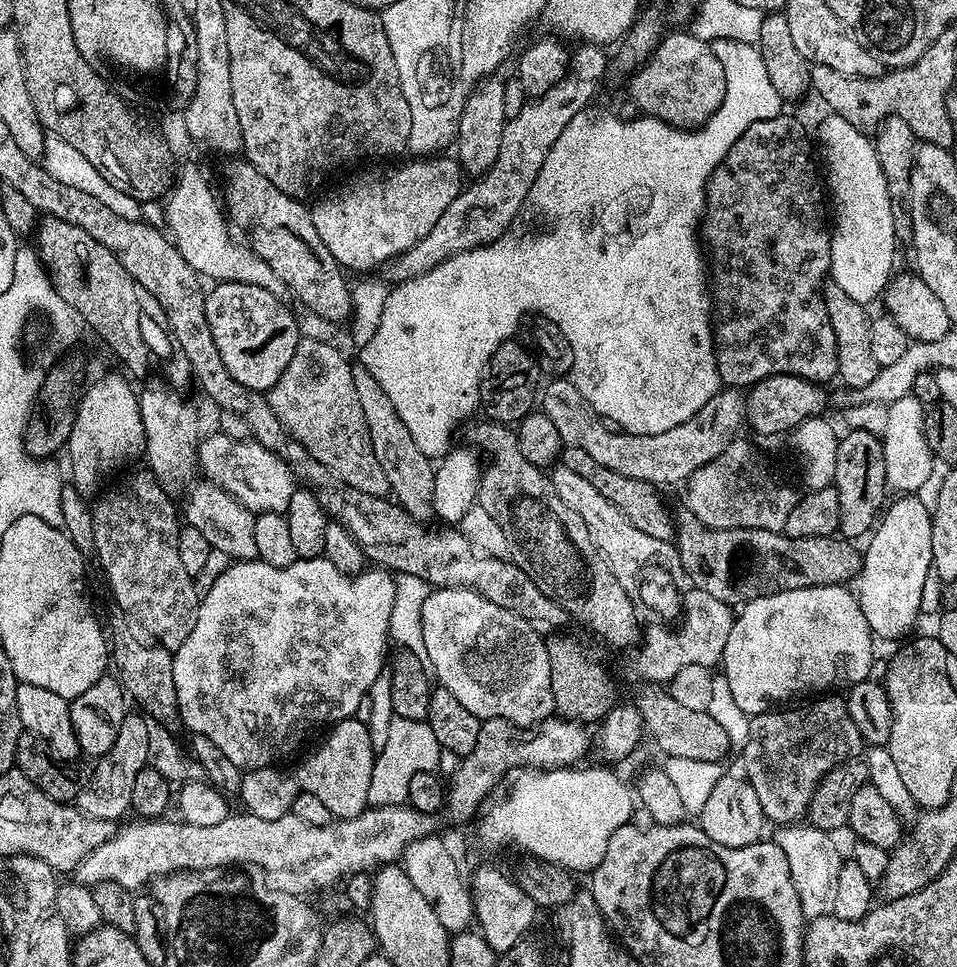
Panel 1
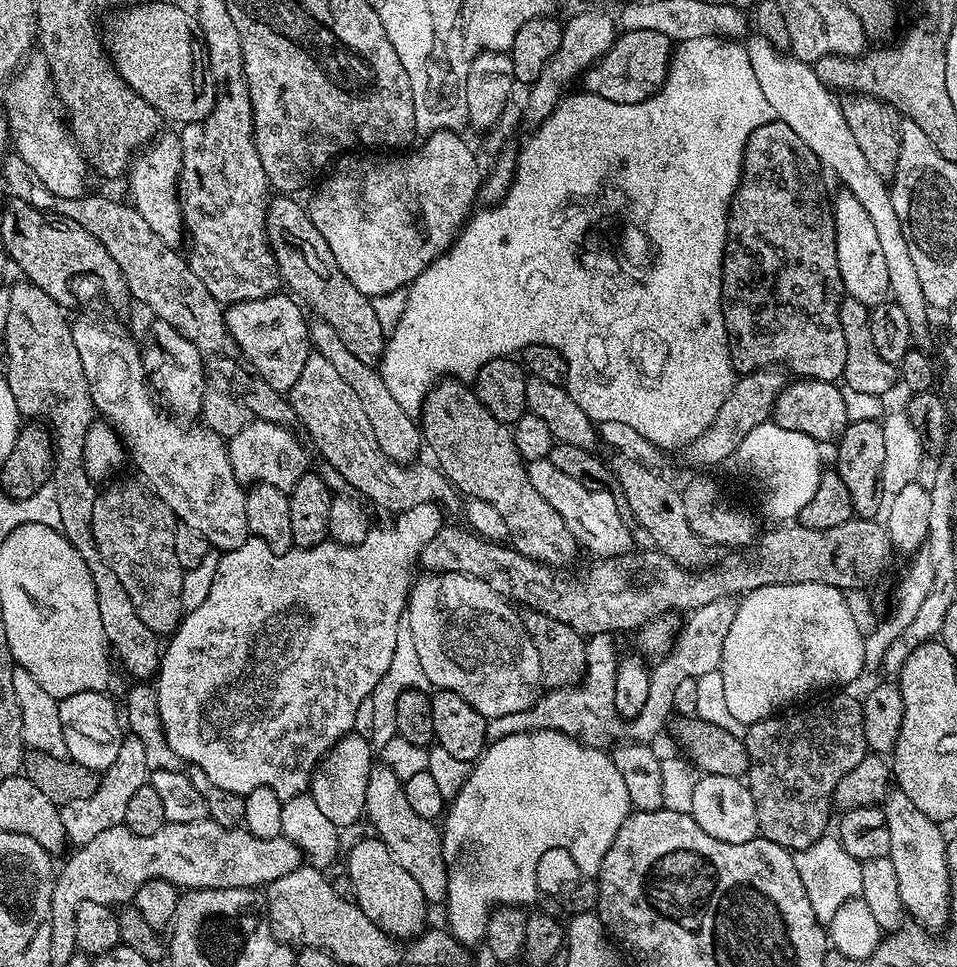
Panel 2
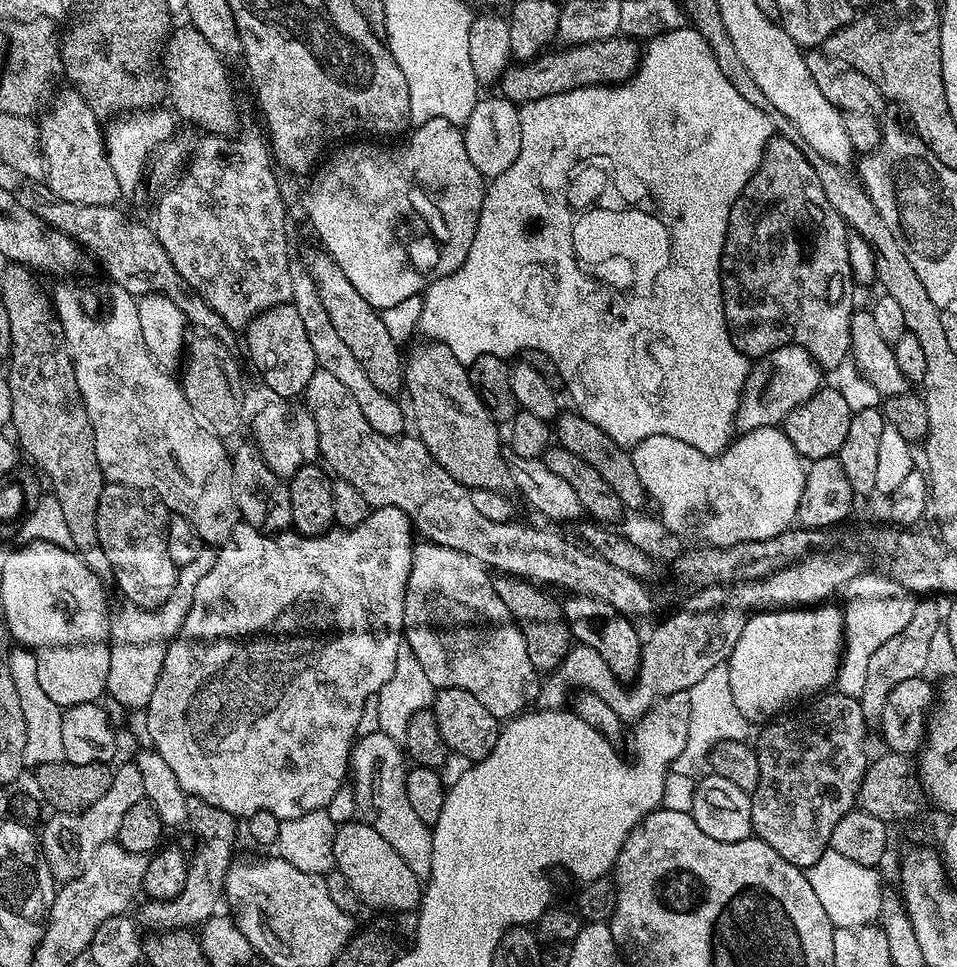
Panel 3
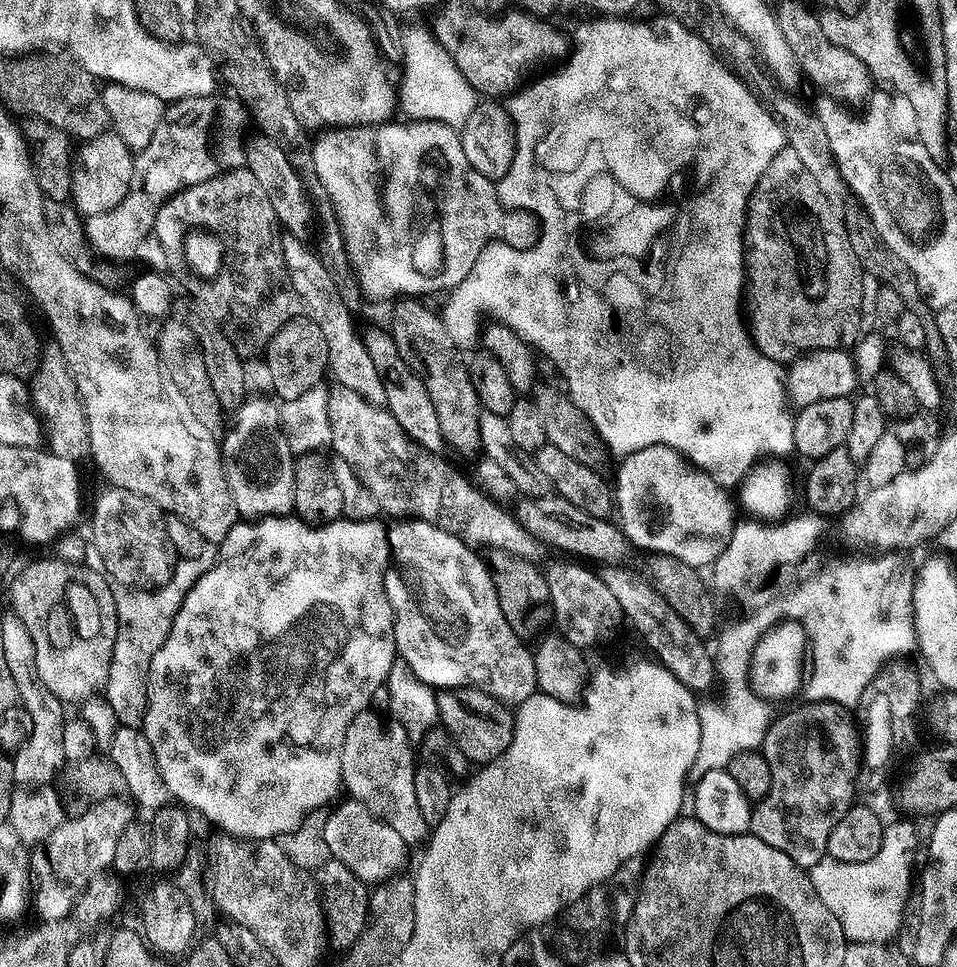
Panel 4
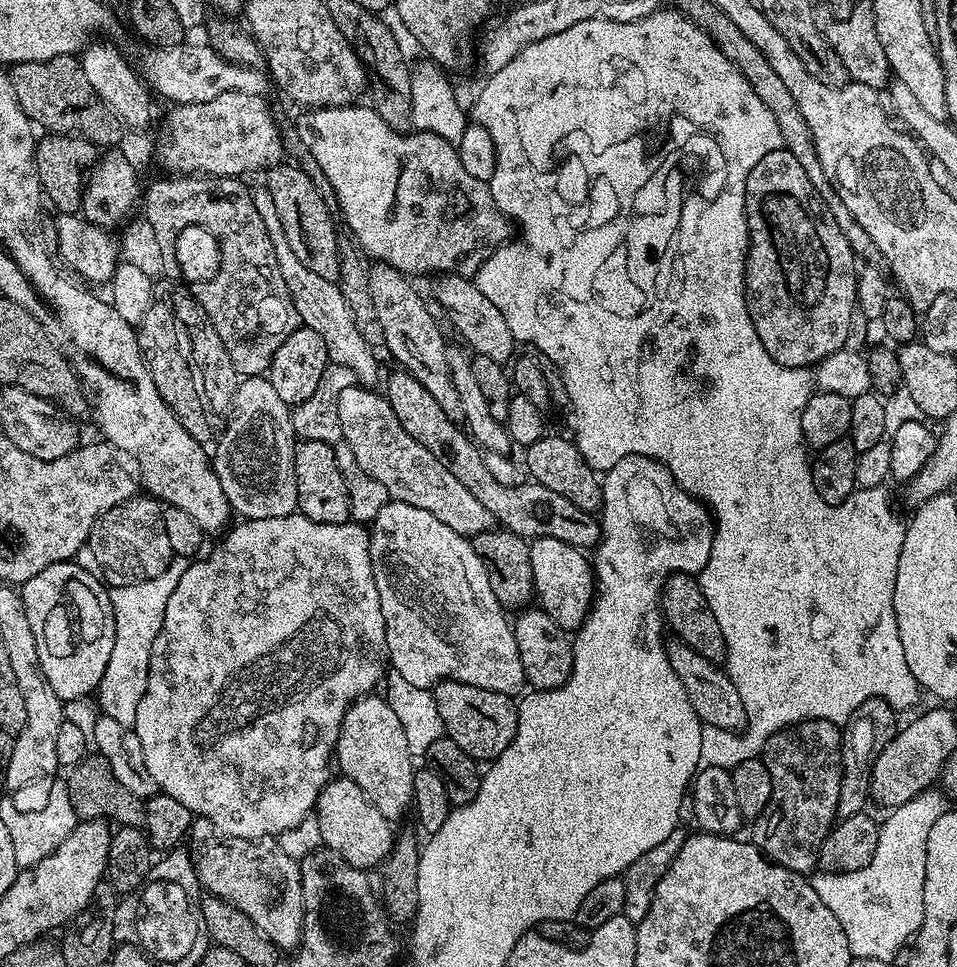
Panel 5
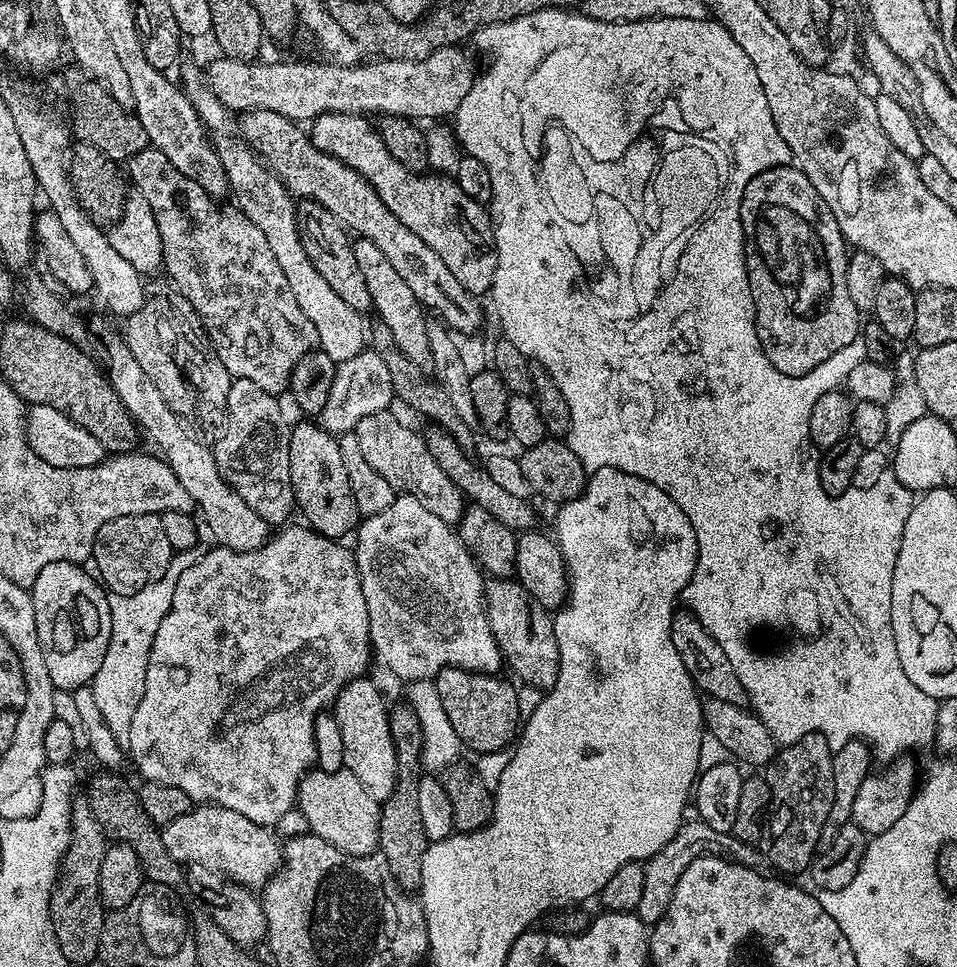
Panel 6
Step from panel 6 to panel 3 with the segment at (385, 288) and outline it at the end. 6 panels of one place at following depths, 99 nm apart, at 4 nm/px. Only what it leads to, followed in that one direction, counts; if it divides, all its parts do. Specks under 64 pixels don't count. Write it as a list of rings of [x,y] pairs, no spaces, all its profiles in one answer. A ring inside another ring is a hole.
[[[424,342],[404,366],[406,396],[412,399],[410,416],[416,419],[415,435],[430,450],[442,470],[466,489],[504,490],[509,487],[506,452],[500,449],[497,421],[476,393],[469,369],[444,344]]]

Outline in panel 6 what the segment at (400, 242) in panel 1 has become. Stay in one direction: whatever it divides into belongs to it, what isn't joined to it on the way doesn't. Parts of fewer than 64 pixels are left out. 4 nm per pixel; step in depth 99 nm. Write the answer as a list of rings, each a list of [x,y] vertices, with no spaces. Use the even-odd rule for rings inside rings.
[[[327,112],[316,117],[310,124],[312,145],[350,166],[358,174],[362,174],[370,182],[390,206],[390,214],[398,218],[426,246],[430,246],[433,257],[446,262],[450,274],[466,286],[476,297],[491,293],[494,282],[494,270],[498,266],[496,253],[496,233],[490,223],[490,212],[483,204],[470,198],[458,186],[455,178],[448,174],[425,174],[411,172],[384,145],[379,131],[374,127],[367,115],[354,112]]]

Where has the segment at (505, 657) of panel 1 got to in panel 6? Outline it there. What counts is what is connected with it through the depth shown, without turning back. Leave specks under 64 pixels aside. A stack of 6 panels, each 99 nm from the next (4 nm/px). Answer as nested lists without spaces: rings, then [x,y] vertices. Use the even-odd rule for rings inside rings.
[[[400,494],[397,495],[394,502],[390,502],[390,506],[386,506],[386,510],[382,510],[382,514],[363,517],[355,529],[355,536],[354,555],[360,581],[362,582],[362,594],[366,594],[366,608],[370,614],[370,638],[377,661],[380,659],[394,675],[401,676],[404,682],[432,680],[443,668],[465,668],[471,672],[487,672],[489,674],[496,674],[501,671],[499,668],[500,664],[502,668],[505,663],[504,655],[500,652],[498,642],[494,638],[494,630],[490,630],[488,607],[484,605],[486,580],[482,575],[480,565],[473,560],[467,546],[460,541],[453,525],[442,522],[442,518],[438,518],[438,514],[430,514],[430,510],[426,510],[426,506],[422,506],[422,502],[418,502],[418,498]]]

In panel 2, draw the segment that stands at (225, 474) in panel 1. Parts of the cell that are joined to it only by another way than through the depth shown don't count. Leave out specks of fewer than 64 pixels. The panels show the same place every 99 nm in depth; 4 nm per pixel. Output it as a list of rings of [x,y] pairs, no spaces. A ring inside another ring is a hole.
[[[253,419],[246,426],[246,430],[238,430],[238,434],[234,434],[227,441],[230,470],[234,470],[241,485],[265,484],[289,493],[309,467],[306,452],[297,439],[299,437],[288,428],[274,422]]]

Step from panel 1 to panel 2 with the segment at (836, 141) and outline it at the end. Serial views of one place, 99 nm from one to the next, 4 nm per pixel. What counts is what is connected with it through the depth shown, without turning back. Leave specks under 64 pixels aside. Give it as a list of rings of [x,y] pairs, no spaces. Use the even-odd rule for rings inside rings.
[[[840,190],[834,196],[834,215],[836,217],[836,245],[838,246],[838,270],[843,291],[851,299],[866,305],[882,304],[889,299],[890,274],[886,271],[886,261],[882,255],[882,246],[878,243],[878,234],[874,234],[874,222],[870,222],[870,214],[866,214],[862,202],[852,192]]]

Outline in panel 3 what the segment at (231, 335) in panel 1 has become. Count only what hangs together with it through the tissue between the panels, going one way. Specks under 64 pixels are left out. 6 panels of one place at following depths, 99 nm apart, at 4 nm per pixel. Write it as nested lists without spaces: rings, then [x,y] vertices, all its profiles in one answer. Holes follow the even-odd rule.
[[[292,303],[279,304],[278,307],[271,308],[260,314],[258,318],[254,318],[248,324],[243,336],[248,343],[248,356],[252,359],[253,366],[260,371],[260,376],[264,379],[265,386],[272,391],[273,397],[296,398],[294,396],[299,397],[308,389],[310,378],[316,372],[318,365],[314,346],[310,346],[310,337],[306,334],[306,325],[302,322],[302,314],[298,314],[298,310]]]

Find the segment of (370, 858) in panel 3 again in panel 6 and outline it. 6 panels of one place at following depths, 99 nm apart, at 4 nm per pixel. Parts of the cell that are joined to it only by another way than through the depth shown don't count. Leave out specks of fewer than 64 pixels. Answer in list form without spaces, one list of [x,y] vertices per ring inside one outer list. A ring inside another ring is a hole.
[[[347,770],[316,771],[309,771],[301,780],[298,793],[298,809],[306,816],[308,832],[351,856],[368,856],[377,851],[380,843],[380,804],[377,800],[370,798],[366,786]]]

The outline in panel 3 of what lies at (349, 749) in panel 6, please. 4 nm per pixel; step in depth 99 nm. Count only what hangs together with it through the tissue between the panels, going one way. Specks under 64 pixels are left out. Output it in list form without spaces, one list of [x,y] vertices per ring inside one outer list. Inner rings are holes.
[[[366,732],[353,743],[350,761],[351,789],[356,795],[359,815],[370,827],[378,830],[378,834],[382,834],[382,838],[386,838],[386,842],[390,842],[390,846],[398,850],[398,854],[402,854],[404,861],[417,874],[423,873],[432,867],[432,828],[422,822],[418,814],[414,814],[410,798],[406,798],[409,770],[406,753],[397,740],[384,732]]]

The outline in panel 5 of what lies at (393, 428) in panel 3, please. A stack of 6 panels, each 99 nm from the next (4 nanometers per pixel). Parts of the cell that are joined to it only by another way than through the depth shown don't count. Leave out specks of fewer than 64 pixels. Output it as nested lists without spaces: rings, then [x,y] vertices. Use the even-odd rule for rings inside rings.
[[[266,190],[253,191],[252,197],[254,206],[258,206],[258,214],[262,214],[262,222],[266,222],[266,234],[270,234],[270,242],[274,242],[274,254],[278,258],[282,278],[290,290],[301,321],[318,334],[322,334],[322,342],[326,342],[328,359],[331,363],[352,371],[361,385],[375,385],[378,362],[374,358],[374,350],[370,350],[362,334],[358,334],[354,314],[350,314],[350,306],[346,306],[346,298],[342,298],[339,283],[316,276],[298,260],[297,255],[290,248],[290,243],[286,240],[286,234],[283,233],[282,223],[279,221],[277,211],[274,210],[274,201]]]

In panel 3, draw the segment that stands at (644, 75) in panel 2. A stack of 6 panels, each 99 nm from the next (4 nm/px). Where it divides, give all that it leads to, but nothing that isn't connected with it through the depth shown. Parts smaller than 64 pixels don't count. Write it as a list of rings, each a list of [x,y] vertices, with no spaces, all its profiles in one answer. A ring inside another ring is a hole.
[[[623,34],[614,35],[609,40],[595,40],[589,44],[574,44],[561,49],[561,52],[548,50],[531,62],[516,62],[509,66],[498,84],[504,99],[523,106],[538,98],[572,93],[579,88],[589,88],[595,84],[618,84],[631,77],[640,65],[642,55],[641,45]]]

